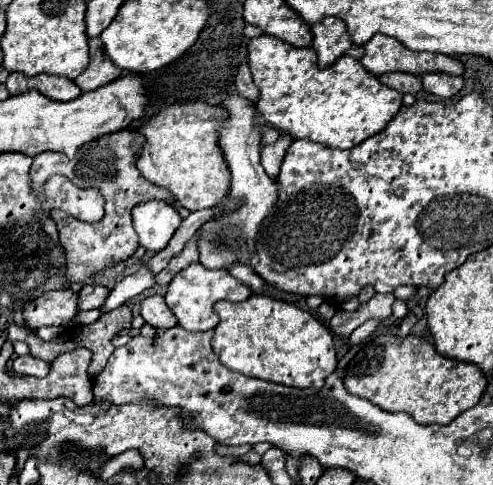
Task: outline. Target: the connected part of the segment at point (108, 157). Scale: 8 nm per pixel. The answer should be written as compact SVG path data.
M120 130L120 132L112 132L106 134L102 138L96 138L84 146L80 146L80 150L76 152L76 156L72 160L68 160L66 154L60 152L44 152L34 156L32 168L30 168L30 178L32 178L32 190L38 192L40 188L44 188L46 180L54 174L62 174L68 176L76 186L80 188L100 188L104 200L106 200L106 214L100 222L80 222L78 218L72 218L70 214L64 214L60 210L52 210L50 216L58 226L58 234L60 234L60 244L64 246L64 250L68 252L68 270L66 276L70 282L84 282L90 274L126 260L128 256L134 254L134 250L138 248L138 238L132 226L132 216L130 210L142 202L142 200L150 200L150 198L158 198L158 200L166 200L166 202L174 202L174 196L166 190L160 188L152 182L148 182L136 168L136 160L140 154L140 148L144 144L144 138L138 136L132 130Z

